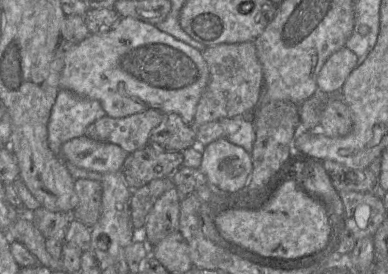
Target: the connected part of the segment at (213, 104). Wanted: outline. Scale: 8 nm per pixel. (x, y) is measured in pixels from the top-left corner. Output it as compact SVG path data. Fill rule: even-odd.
M254 41L208 46L202 52L209 67L209 81L197 104L194 126L222 118L249 117L263 95L264 74Z

